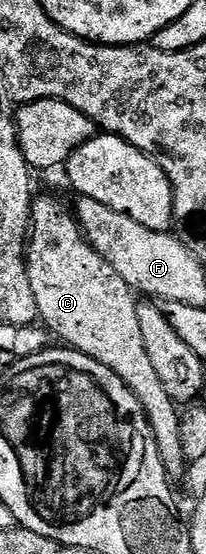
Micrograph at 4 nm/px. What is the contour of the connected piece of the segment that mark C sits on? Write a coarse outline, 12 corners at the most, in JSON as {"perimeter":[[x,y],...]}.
{"perimeter":[[53,194],[27,265],[46,330],[139,400],[170,479],[181,410],[147,357],[135,291]]}

